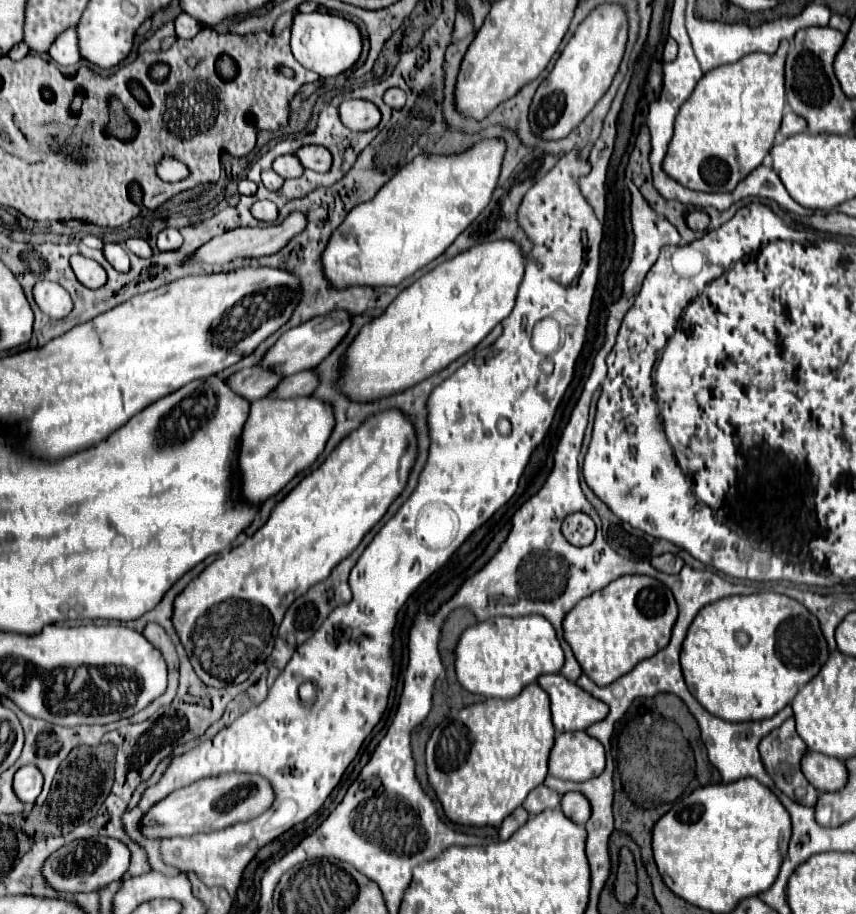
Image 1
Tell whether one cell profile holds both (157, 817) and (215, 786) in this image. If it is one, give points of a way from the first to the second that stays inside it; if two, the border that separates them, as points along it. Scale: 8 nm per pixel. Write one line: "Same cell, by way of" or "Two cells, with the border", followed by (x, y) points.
Same cell, by way of (187, 799)

